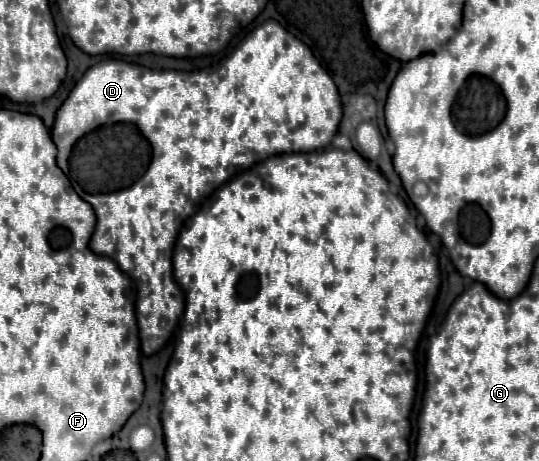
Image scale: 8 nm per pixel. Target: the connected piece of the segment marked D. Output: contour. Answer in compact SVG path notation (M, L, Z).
M269 20L263 22L259 28L255 28L245 40L236 47L232 54L221 60L216 66L205 70L149 70L145 66L137 66L125 60L103 60L89 68L85 76L75 84L69 98L63 102L55 116L53 124L53 140L57 144L57 164L59 168L69 176L73 182L77 194L87 200L95 214L97 214L97 226L91 236L91 250L95 254L107 256L119 264L119 268L135 280L137 284L137 322L139 322L139 336L141 336L141 350L143 354L157 352L171 336L173 328L179 322L179 316L185 310L185 292L173 278L173 246L179 234L179 228L187 216L193 216L201 202L221 184L231 180L235 174L251 168L255 164L255 154L261 156L275 156L275 154L287 154L287 152L313 152L319 148L325 148L331 144L333 136L339 130L339 122L343 116L341 100L335 82L325 72L325 68L319 64L319 60L313 56L311 48L303 44L299 38L295 38L289 30L285 30L279 22Z

